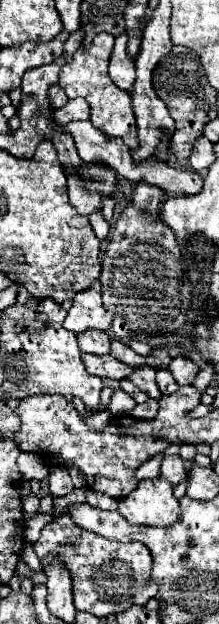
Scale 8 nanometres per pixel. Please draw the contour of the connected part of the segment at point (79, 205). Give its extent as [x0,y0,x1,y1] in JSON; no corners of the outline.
[69,163,115,215]

